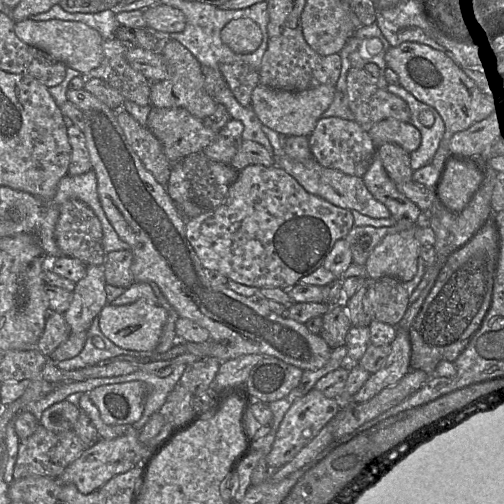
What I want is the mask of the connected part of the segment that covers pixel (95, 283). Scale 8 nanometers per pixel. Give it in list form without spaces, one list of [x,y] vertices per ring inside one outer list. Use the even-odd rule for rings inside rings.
[[[88,265],[86,275],[76,283],[72,291],[72,300],[68,309],[63,313],[72,333],[86,332],[93,319],[99,316],[101,310],[108,304],[106,297],[106,279],[102,266]]]

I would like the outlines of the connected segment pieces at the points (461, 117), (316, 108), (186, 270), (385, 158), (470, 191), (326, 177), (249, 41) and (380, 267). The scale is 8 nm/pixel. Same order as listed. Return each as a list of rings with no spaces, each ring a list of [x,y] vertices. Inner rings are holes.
[[[408,41],[396,47],[391,46],[386,52],[385,60],[387,66],[397,73],[400,85],[419,101],[434,107],[445,123],[443,139],[432,161],[432,165],[440,171],[444,158],[450,152],[452,136],[491,117],[499,103],[466,75],[450,57],[428,45]]]
[[[259,84],[251,96],[251,107],[264,126],[283,136],[310,136],[323,113],[334,100],[336,87],[320,85],[308,90],[291,92]]]
[[[84,88],[68,90],[67,99],[84,115],[84,135],[89,151],[92,170],[97,177],[97,190],[101,206],[113,228],[124,242],[129,244],[133,255],[132,274],[135,282],[156,283],[179,317],[187,318],[208,330],[212,346],[210,357],[226,361],[242,355],[260,354],[275,357],[302,370],[317,370],[330,359],[332,349],[321,337],[295,320],[283,318],[258,301],[258,295],[245,297],[225,285],[213,284],[206,275],[193,247],[189,243],[185,225],[186,219],[179,207],[169,196],[166,186],[159,184],[146,170],[141,160],[128,143],[117,114]]]
[[[384,143],[377,147],[377,154],[389,177],[396,183],[413,181],[410,153],[395,143]]]
[[[453,156],[448,161],[437,196],[447,209],[460,213],[472,200],[482,179],[481,169],[470,159]]]
[[[285,155],[275,158],[275,166],[285,170],[294,177],[303,188],[335,206],[356,210],[363,215],[374,219],[389,218],[391,213],[389,209],[369,192],[361,177],[347,175],[341,171],[326,168],[319,164],[315,158],[305,161],[298,161]]]
[[[250,18],[231,20],[221,30],[220,36],[223,43],[237,54],[251,54],[262,43],[262,31]]]
[[[413,228],[385,236],[366,262],[369,278],[390,276],[403,282],[412,280],[418,269],[421,246]]]

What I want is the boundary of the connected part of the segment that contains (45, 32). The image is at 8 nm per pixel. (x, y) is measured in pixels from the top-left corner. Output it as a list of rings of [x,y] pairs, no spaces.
[[[26,19],[15,24],[15,34],[26,44],[38,48],[67,67],[86,74],[97,68],[103,60],[102,43],[104,38],[95,29],[83,22],[51,19],[36,21]]]

